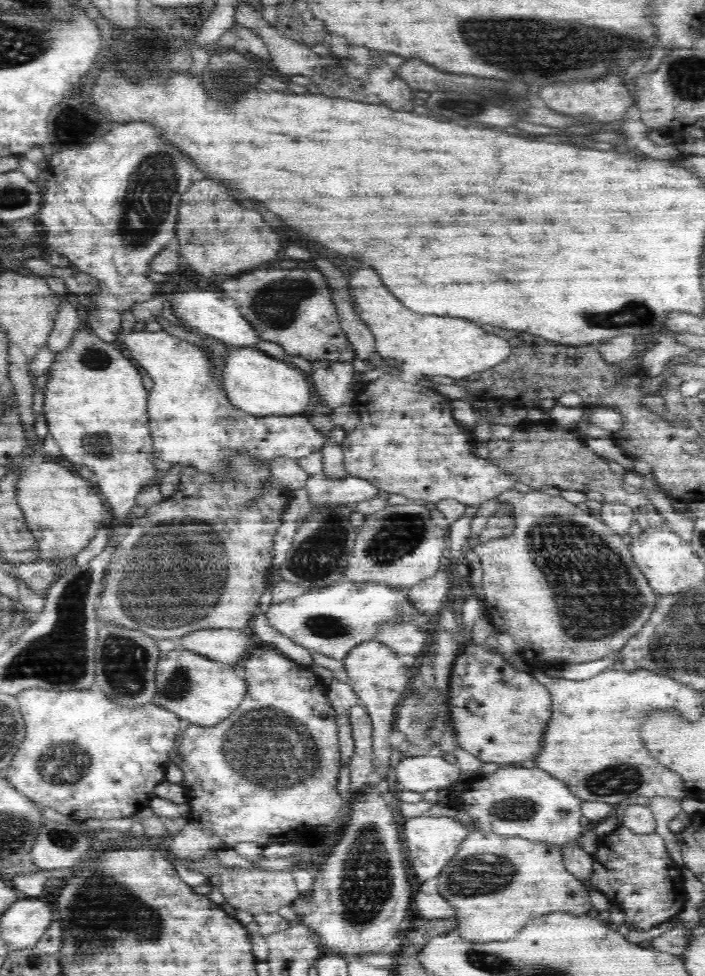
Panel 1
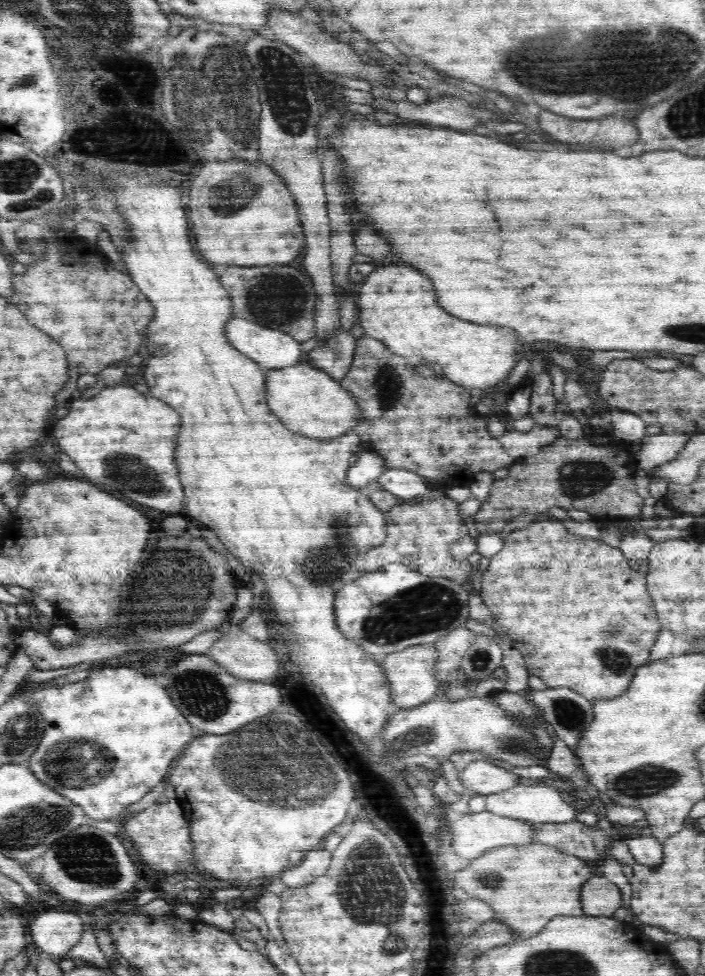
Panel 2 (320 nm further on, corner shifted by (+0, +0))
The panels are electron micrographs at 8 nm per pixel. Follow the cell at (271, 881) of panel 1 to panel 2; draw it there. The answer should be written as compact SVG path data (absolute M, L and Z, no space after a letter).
M319 847L305 851L300 863L294 867L289 867L279 875L280 880L288 888L304 887L315 878L324 876L330 865L332 852Z

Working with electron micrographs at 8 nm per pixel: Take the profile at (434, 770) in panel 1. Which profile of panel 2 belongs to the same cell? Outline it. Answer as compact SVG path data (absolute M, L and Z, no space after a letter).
M474 758L461 773L458 772L458 776L464 788L484 796L525 781L524 778L480 758Z

